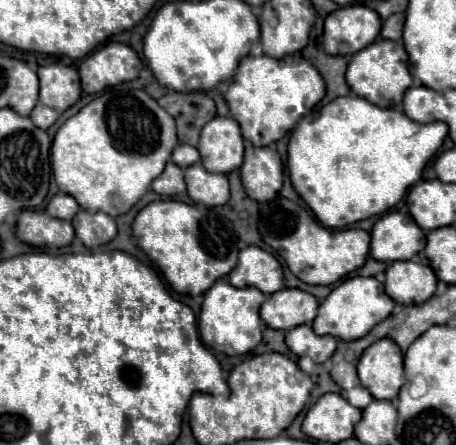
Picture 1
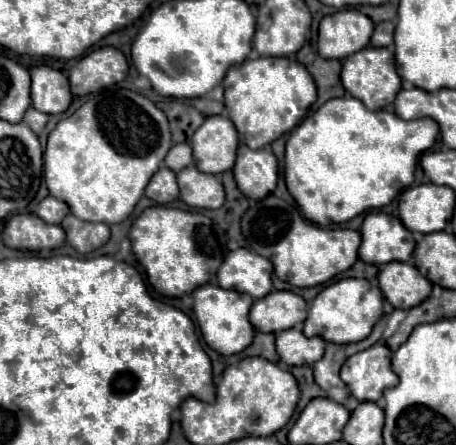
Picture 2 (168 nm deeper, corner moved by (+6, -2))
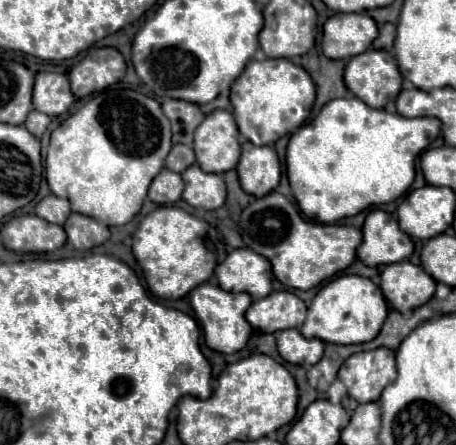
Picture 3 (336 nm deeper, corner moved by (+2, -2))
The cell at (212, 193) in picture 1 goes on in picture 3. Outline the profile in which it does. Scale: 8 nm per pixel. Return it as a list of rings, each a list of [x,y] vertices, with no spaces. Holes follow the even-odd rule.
[[[192,164],[186,172],[182,172],[182,180],[186,184],[184,188],[184,200],[194,208],[204,210],[216,210],[226,200],[226,184],[220,174],[208,174],[198,168],[198,164]]]

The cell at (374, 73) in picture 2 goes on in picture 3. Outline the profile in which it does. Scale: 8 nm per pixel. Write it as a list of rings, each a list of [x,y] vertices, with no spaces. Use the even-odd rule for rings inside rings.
[[[370,48],[350,58],[344,70],[344,84],[370,108],[384,108],[402,90],[402,76],[396,60],[386,50]]]

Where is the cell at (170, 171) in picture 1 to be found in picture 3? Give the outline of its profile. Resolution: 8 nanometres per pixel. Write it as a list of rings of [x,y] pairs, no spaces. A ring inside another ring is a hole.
[[[164,168],[150,184],[148,188],[148,198],[156,204],[174,204],[176,200],[180,200],[184,190],[184,182],[182,176],[178,172],[172,172],[168,168]]]

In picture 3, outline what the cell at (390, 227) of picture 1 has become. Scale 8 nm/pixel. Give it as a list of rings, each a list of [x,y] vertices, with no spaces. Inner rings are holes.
[[[372,210],[366,216],[362,234],[364,240],[356,254],[366,266],[386,266],[398,260],[408,260],[414,252],[410,236],[398,228],[394,214]]]

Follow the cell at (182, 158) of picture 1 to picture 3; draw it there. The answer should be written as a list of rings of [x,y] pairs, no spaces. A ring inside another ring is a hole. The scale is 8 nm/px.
[[[174,144],[168,158],[166,158],[166,168],[172,172],[184,172],[188,166],[192,166],[194,160],[194,150],[186,144]]]

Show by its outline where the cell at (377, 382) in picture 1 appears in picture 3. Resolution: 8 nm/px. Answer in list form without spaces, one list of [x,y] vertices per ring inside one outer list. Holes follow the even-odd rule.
[[[388,348],[352,354],[338,370],[338,380],[348,388],[348,396],[360,404],[376,402],[382,390],[394,382],[394,376],[394,352]]]

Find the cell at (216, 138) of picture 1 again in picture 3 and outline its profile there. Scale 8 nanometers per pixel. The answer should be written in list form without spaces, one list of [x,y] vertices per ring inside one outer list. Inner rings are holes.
[[[214,110],[204,118],[194,134],[194,152],[204,172],[224,174],[236,168],[240,160],[240,142],[232,112]]]

